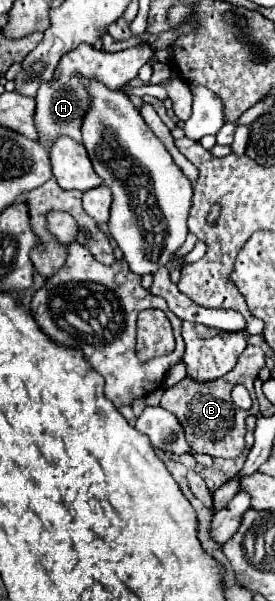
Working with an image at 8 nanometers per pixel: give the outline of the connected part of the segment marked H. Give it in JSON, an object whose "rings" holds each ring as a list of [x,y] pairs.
{"rings":[[[80,44],[72,52],[64,54],[56,68],[56,80],[52,80],[52,84],[42,84],[40,92],[36,92],[36,98],[34,98],[36,100],[34,124],[38,130],[38,142],[46,150],[52,148],[52,140],[56,140],[56,136],[70,136],[76,142],[82,142],[80,124],[84,120],[84,112],[92,104],[92,96],[88,96],[88,90],[84,88],[84,80],[98,80],[112,90],[120,90],[126,82],[138,76],[138,70],[150,60],[152,52],[154,50],[148,44],[126,48],[114,54],[106,50],[96,50],[90,44]]]}

